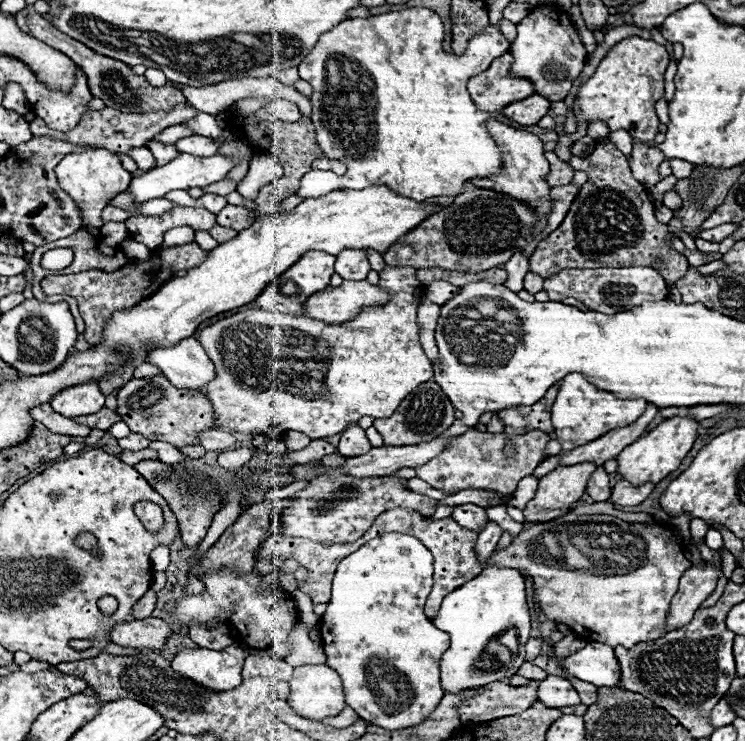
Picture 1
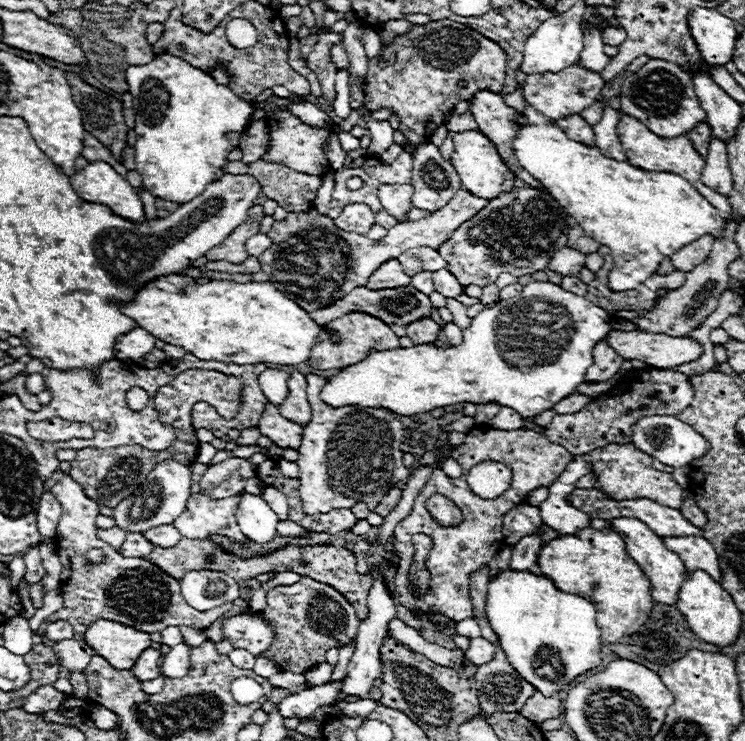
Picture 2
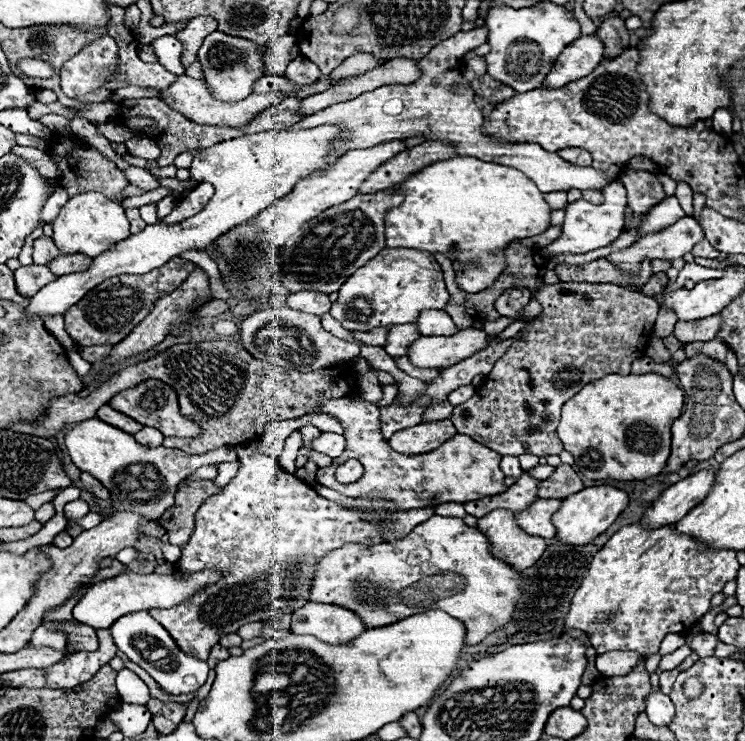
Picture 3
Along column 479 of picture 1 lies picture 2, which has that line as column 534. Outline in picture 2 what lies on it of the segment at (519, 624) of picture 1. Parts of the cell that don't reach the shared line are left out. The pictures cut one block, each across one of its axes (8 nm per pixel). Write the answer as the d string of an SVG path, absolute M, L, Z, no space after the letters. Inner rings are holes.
M510 570L498 574L496 578L490 580L488 586L486 614L500 638L500 644L504 646L504 652L508 654L508 662L512 662L512 668L520 672L528 682L532 682L532 686L536 686L544 696L558 694L576 676L602 664L602 656L600 656L602 630L596 626L594 604L576 594L558 590L554 582L544 576L534 576L530 572L510 572Z

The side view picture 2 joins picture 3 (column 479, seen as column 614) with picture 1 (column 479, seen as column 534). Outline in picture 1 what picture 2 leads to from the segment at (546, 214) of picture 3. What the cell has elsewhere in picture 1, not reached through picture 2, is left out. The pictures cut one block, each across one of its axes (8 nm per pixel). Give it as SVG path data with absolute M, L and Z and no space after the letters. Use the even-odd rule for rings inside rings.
M406 8L400 12L386 12L380 16L372 16L372 18L356 18L356 20L346 20L340 22L338 26L334 26L332 30L328 30L328 34L320 36L320 40L316 42L316 46L310 50L310 54L300 62L298 70L300 70L300 78L306 80L312 86L312 114L310 120L314 122L314 130L316 130L316 144L320 146L320 150L324 152L326 158L330 160L340 160L347 165L347 171L344 176L338 176L328 171L311 170L301 178L301 185L297 195L302 198L317 198L336 190L338 186L342 188L364 188L364 186L388 186L390 190L396 190L396 194L404 194L406 198L412 198L416 202L424 202L428 198L436 198L436 196L458 196L462 186L466 182L470 182L472 178L488 178L488 174L496 174L496 170L500 170L502 166L502 158L500 158L500 148L496 146L496 142L492 140L486 122L489 118L496 118L499 121L509 121L509 125L513 127L527 130L536 134L543 142L557 142L559 136L553 129L542 129L537 124L532 126L520 126L514 121L506 118L499 111L488 113L479 110L474 106L474 102L470 100L470 94L466 90L466 84L472 76L476 76L484 70L488 70L494 58L500 58L502 54L508 52L510 42L500 34L498 28L494 26L486 26L481 33L475 35L468 43L467 49L461 56L454 53L447 53L442 48L442 40L444 40L444 26L440 22L440 18L428 10L428 8Z

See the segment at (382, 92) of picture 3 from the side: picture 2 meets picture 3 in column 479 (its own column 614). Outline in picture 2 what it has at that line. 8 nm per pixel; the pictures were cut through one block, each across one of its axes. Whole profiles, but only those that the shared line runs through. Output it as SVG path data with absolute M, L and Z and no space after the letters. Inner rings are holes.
M604 28L602 30L602 40L604 44L612 44L612 46L620 46L626 38L626 32L622 28ZM610 104L604 108L604 116L602 120L594 126L594 134L596 134L596 148L604 154L604 156L610 156L610 158L616 158L616 160L626 160L624 156L624 150L622 150L622 144L620 144L620 138L616 134L616 126L620 122L620 112L616 108L612 108Z

